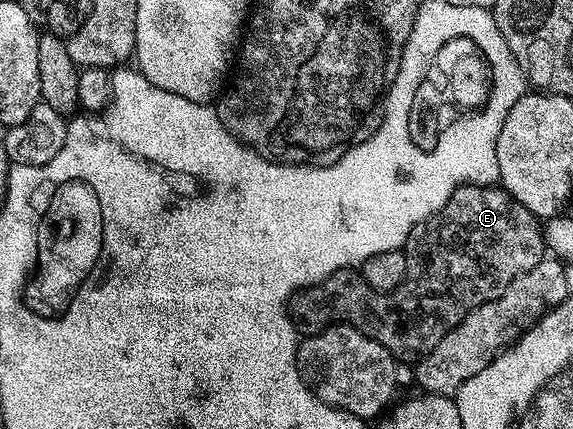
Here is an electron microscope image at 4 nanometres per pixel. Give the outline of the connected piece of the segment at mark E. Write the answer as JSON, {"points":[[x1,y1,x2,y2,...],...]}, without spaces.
{"points":[[460,184,451,194,451,198,447,198,445,205,434,216,419,222,413,227,411,234,405,240,403,251,407,258,407,274,405,275,405,281,391,293,386,294,371,290,371,286,367,286,367,282,361,276,360,271,352,268,340,268,338,272,331,274,321,283,312,284,310,288,302,288,291,301,292,315,297,318,305,316,305,320,298,319,296,321,295,327,298,333,302,337,314,336,325,328,332,328,334,324,349,324,355,330,367,334,367,338,382,344,393,355,394,360,398,362,404,362,404,360,416,362,431,350,435,350,435,346,439,346,439,342,443,337,452,328,459,326,459,322,463,322,463,318,467,318,467,314,471,314,471,310,499,298,503,294,503,290,507,290,507,286,511,286,511,282,518,274,527,274,527,270,531,270,531,266,539,266,539,262,546,259,547,256,542,221,535,214,531,214,531,210,527,210,527,206,523,206,511,193,506,192,504,188,497,184]]}

